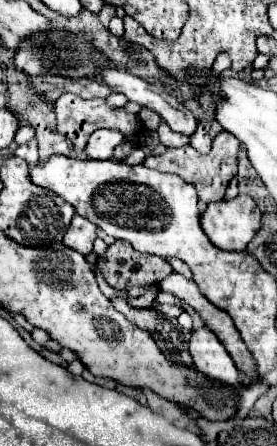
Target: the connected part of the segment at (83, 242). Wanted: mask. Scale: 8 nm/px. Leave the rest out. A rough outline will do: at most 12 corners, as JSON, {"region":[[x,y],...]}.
{"region":[[75,215],[63,245],[81,255],[93,251],[95,225]]}

